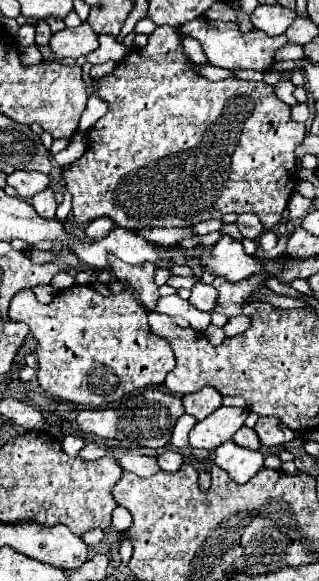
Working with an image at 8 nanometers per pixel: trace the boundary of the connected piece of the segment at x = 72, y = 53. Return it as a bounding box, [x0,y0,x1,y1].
[50,20,98,58]

